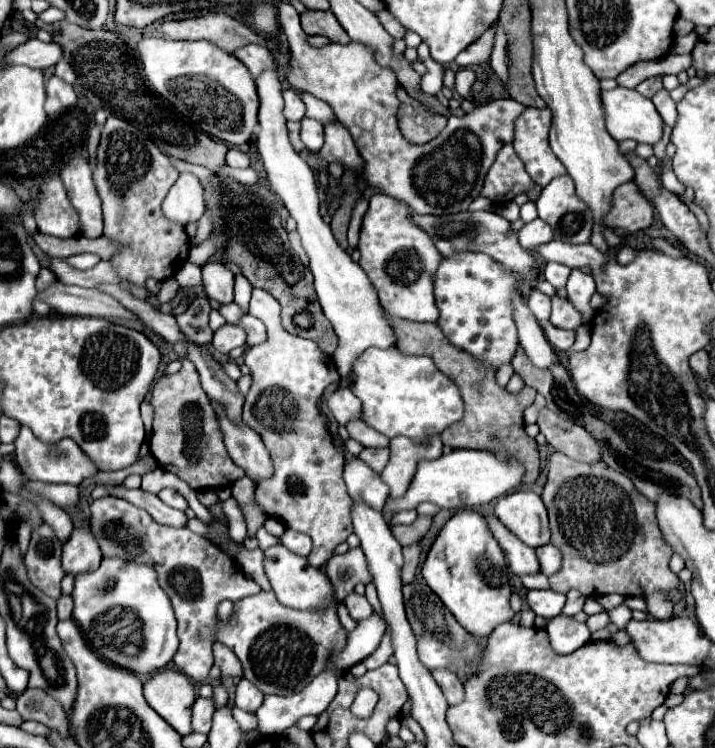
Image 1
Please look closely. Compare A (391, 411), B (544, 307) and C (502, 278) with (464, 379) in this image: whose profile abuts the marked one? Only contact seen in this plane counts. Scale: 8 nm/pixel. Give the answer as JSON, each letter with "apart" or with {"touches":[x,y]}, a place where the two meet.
{"A":{"touches":[444,375]},"B":"apart","C":{"touches":[464,349]}}

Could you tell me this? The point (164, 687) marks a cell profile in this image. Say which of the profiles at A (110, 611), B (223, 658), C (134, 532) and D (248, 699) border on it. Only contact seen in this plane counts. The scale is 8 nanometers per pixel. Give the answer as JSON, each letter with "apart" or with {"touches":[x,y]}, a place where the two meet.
{"A":{"touches":[154,674]},"B":"apart","C":{"touches":[187,677]},"D":"apart"}

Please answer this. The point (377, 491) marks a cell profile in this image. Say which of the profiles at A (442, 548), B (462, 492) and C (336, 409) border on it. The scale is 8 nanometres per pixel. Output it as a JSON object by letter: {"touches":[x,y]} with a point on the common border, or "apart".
{"A":"apart","B":{"touches":[385,504]},"C":"apart"}

